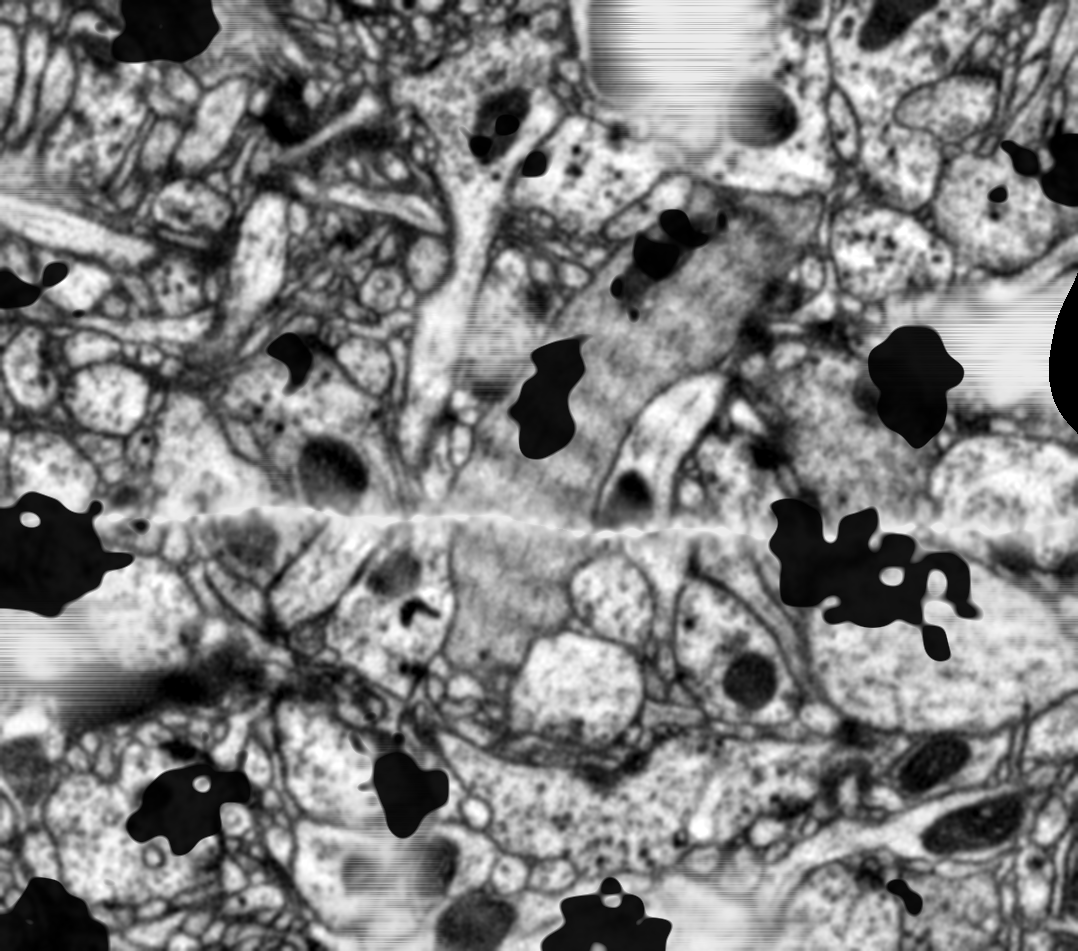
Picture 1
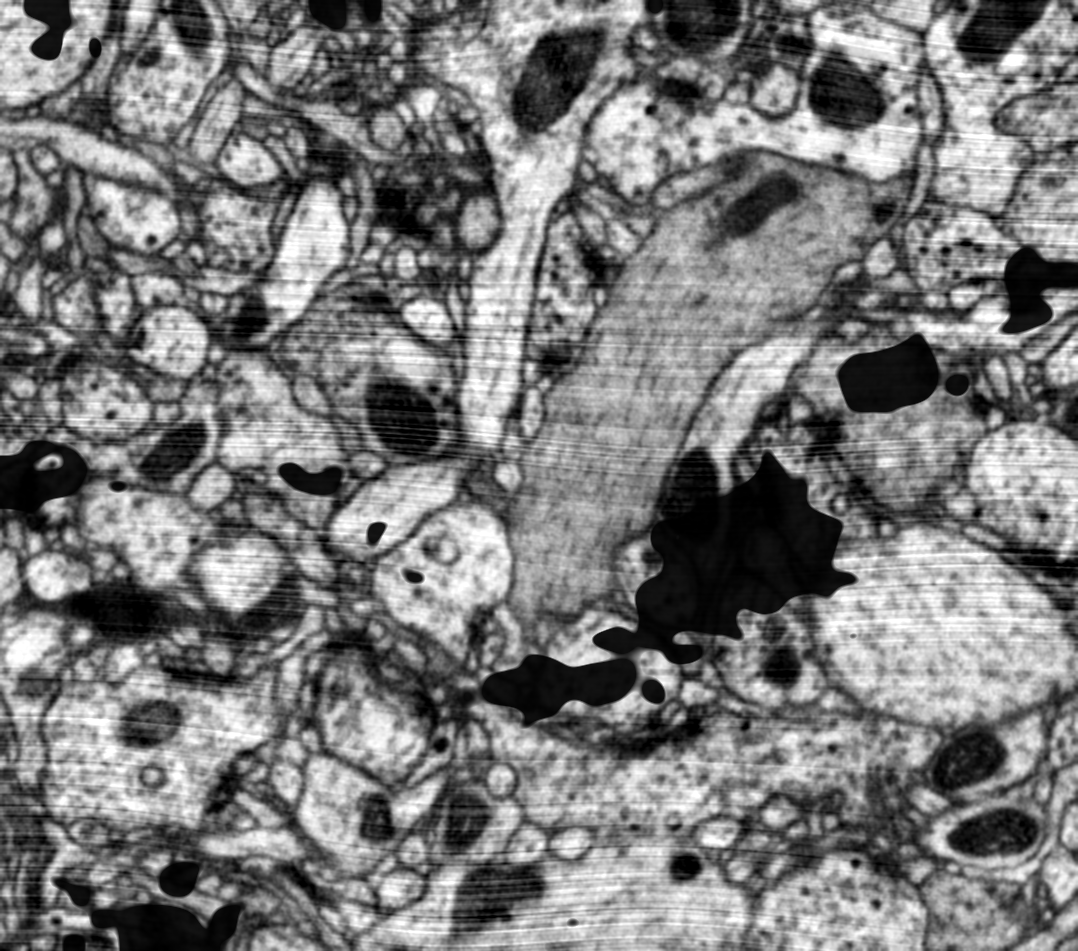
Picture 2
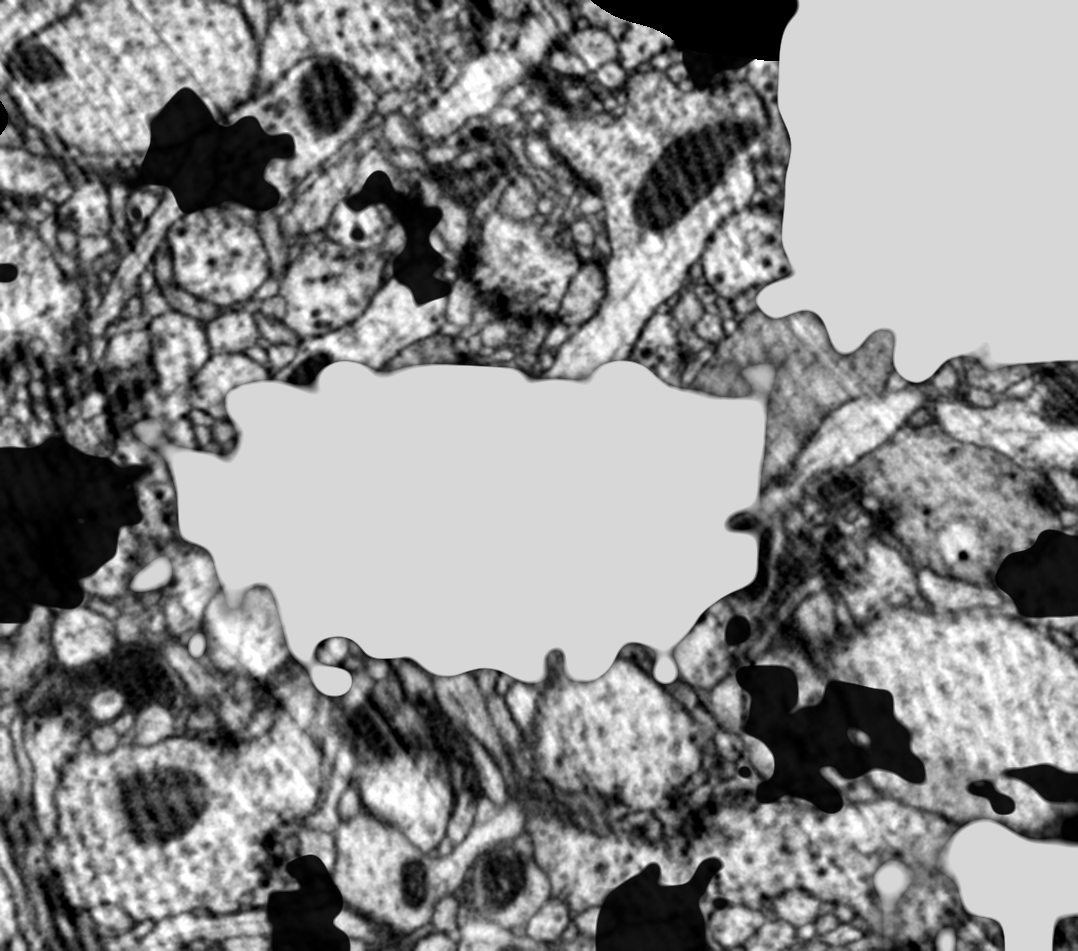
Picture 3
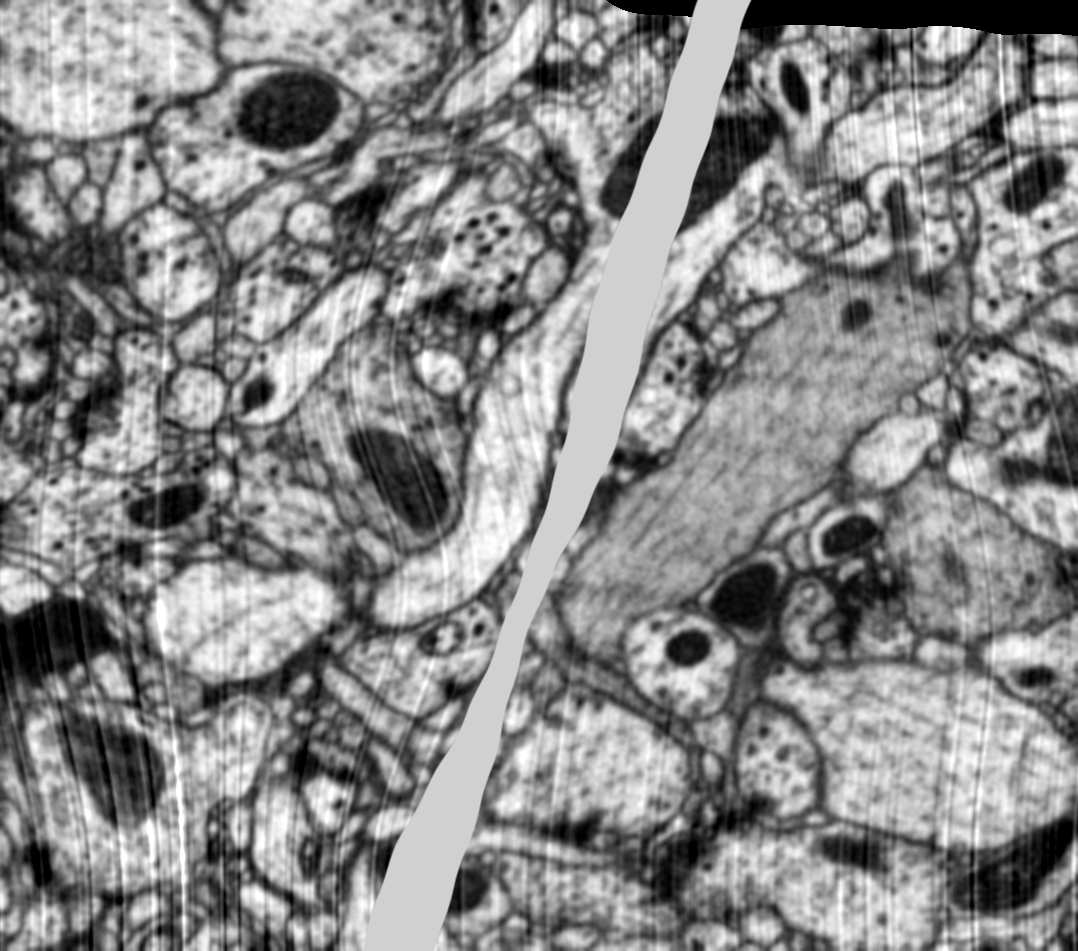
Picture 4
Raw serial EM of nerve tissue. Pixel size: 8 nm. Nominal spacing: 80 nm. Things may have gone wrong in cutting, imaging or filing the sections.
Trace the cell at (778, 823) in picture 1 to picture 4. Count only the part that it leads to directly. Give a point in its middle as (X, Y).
(761, 925)

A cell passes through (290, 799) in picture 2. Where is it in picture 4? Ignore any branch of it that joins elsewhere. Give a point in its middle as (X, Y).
(240, 823)

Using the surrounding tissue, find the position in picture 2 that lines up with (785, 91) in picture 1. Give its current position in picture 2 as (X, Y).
(877, 82)

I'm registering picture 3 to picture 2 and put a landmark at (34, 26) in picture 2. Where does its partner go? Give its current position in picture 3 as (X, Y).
(158, 75)

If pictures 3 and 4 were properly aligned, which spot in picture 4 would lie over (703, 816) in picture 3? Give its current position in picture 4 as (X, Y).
(686, 839)

